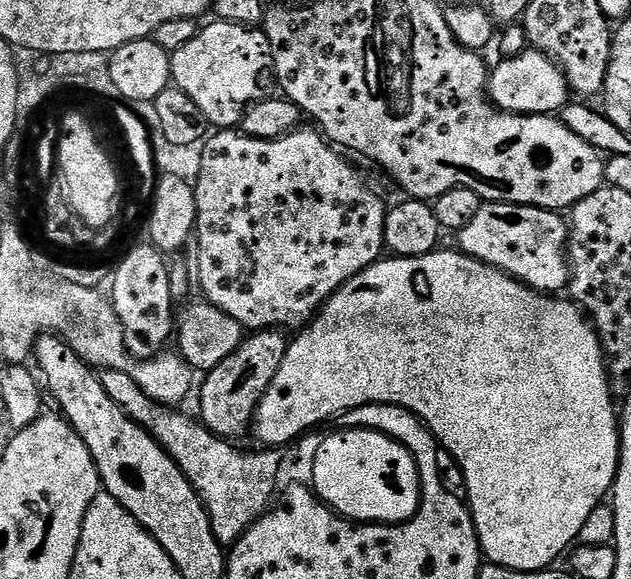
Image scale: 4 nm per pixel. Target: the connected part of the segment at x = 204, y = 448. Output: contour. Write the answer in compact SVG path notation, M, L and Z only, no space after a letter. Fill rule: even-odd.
M104 369L100 373L103 390L115 401L115 406L119 406L136 424L143 426L159 442L159 446L176 462L179 470L183 470L185 477L191 482L191 486L199 494L207 514L211 518L211 530L215 538L222 546L232 546L237 543L248 528L255 523L260 516L265 515L270 509L273 477L278 477L278 456L270 453L264 454L262 450L255 452L244 452L241 448L236 448L236 443L222 440L211 430L207 430L200 419L188 416L185 412L177 412L176 407L168 404L161 404L153 400L139 388L135 379L128 376L123 370Z

